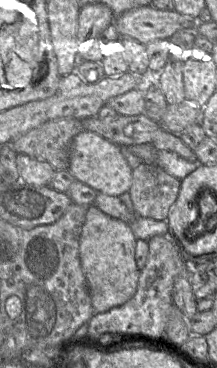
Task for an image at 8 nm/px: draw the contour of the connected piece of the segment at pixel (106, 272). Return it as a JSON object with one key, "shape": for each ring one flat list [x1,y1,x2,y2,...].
{"shape":[[92,205,88,207,80,236,80,262,94,313,107,312,129,301,136,293,140,270,135,260,136,237,129,223,112,218]]}

